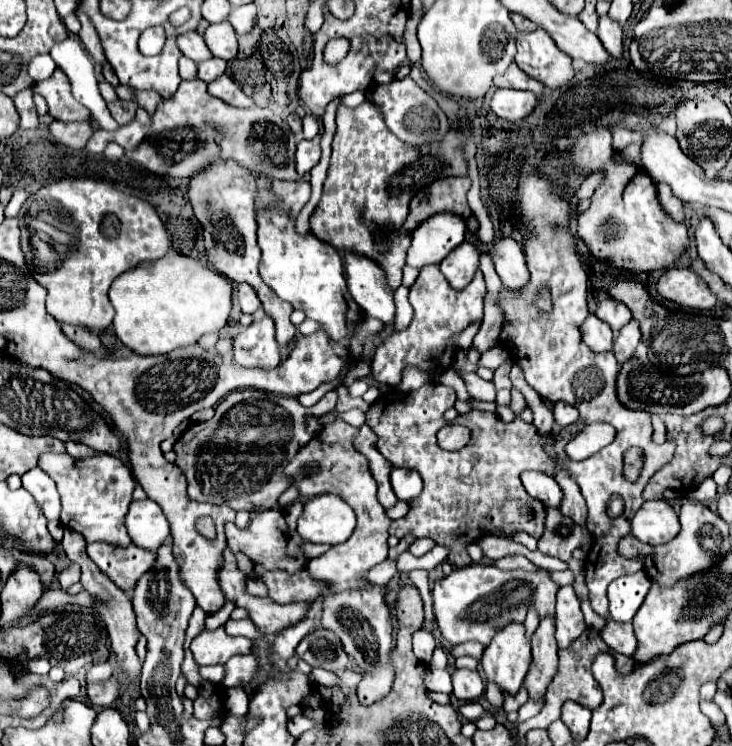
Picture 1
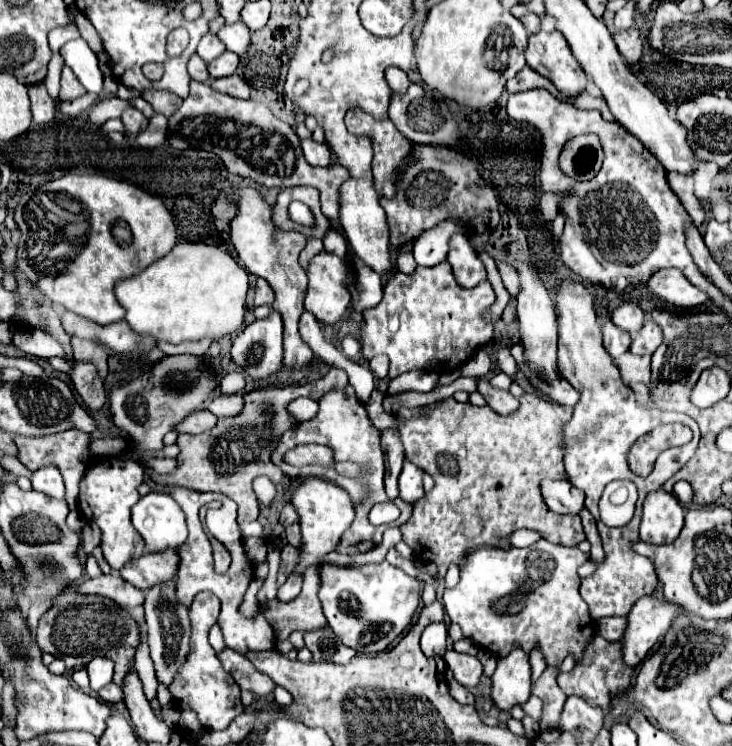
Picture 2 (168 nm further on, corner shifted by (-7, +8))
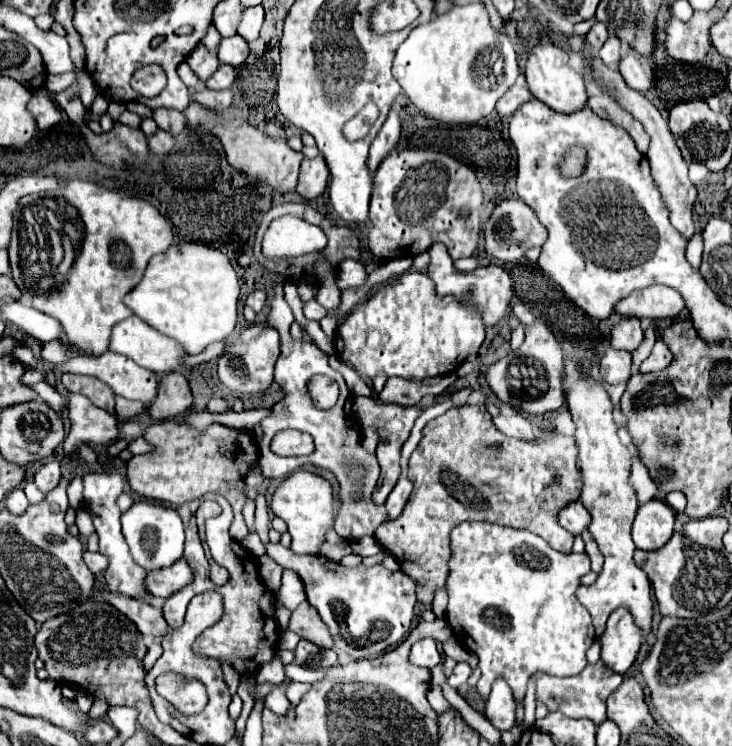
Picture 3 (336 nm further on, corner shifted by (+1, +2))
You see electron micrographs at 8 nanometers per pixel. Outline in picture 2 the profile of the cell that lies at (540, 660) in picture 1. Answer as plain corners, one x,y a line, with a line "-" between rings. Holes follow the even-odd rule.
549,666
541,678
533,684
531,692
543,700
543,716
541,716
541,730
551,730
557,728
563,704
567,700
567,696
563,694
563,690
557,684
557,666

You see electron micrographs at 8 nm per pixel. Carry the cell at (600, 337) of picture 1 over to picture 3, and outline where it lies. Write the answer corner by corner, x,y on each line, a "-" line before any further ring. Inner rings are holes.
609,348
601,358
601,376
609,384
617,384
631,376
631,352

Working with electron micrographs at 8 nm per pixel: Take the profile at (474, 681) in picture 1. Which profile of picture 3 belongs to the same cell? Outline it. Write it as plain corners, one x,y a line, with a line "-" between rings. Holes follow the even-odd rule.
459,662
453,670
453,674
447,678
447,682
449,682
449,686
459,688
469,680
469,676
471,676
471,666
467,662

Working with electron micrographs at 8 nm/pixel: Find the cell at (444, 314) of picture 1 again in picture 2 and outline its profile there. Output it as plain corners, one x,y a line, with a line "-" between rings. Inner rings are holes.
449,262
433,268
417,266
413,274
391,272
383,286
383,300
363,312
359,326
361,354
365,360
387,354
391,360
389,378
411,370
449,374
493,340
493,324
483,318
493,302
495,292
487,280
469,290
461,288
451,274

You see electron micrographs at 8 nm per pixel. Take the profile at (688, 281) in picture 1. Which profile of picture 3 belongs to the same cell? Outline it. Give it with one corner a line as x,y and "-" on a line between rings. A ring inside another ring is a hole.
653,284
645,290
635,290
617,302
615,312
637,318
673,318
685,308
683,296
663,284

